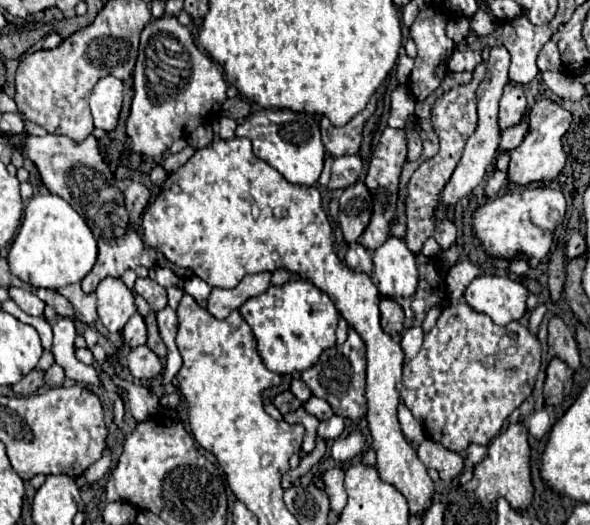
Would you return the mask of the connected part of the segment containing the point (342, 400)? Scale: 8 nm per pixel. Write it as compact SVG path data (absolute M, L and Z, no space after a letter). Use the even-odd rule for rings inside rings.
M352 327L348 329L348 339L342 345L326 349L310 369L302 371L300 379L310 387L312 395L328 401L336 415L352 421L366 415L366 347Z

